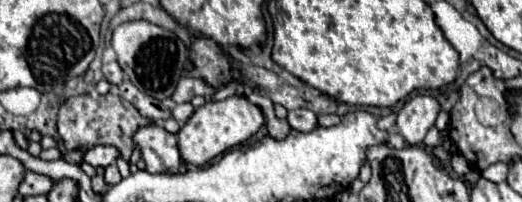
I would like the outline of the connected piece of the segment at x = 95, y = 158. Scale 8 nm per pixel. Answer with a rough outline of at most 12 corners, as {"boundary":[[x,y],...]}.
{"boundary":[[97,145],[85,153],[93,167],[107,167],[119,157],[115,145]]}

